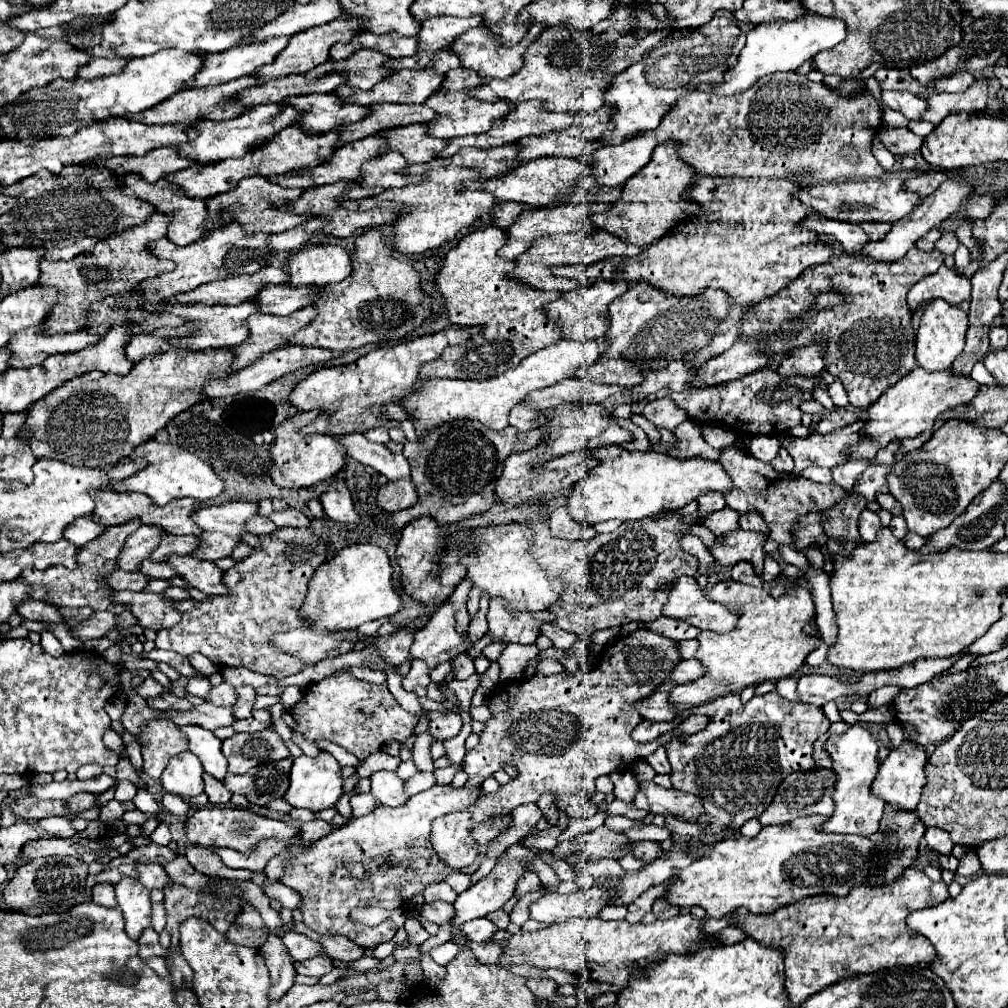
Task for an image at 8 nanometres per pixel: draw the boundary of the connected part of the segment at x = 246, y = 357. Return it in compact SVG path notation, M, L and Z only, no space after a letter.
M305 307L287 317L267 313L253 315L253 319L249 319L253 339L249 339L249 343L241 343L241 347L233 347L233 351L237 351L237 363L233 363L233 369L245 369L261 359L265 353L273 353L275 349L291 345L291 337L299 329L309 325L317 315L317 307Z

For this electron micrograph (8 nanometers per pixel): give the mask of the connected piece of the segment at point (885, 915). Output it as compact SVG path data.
M907 867L903 875L889 885L861 885L851 889L847 897L815 895L761 915L745 911L743 907L735 909L735 925L759 943L783 947L787 973L785 987L789 991L791 1007L799 1007L807 997L849 975L897 965L917 965L921 961L933 963L937 959L933 945L925 935L907 927L907 915L911 909L939 905L947 897L949 891L945 881L935 883L921 869Z

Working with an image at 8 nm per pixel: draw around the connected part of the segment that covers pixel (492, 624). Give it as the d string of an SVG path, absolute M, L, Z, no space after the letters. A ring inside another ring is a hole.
M501 599L489 601L487 623L495 643L535 643L539 627L545 621L553 621L553 615L549 611L513 611L511 607L505 607Z

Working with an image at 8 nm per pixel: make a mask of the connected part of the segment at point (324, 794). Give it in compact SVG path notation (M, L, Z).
M321 751L317 757L301 755L301 757L293 759L291 785L289 785L289 791L285 793L285 801L291 803L293 807L305 807L305 809L313 809L313 811L329 809L329 807L335 807L335 803L343 795L343 783L345 783L345 779L341 773L341 765L331 753Z

